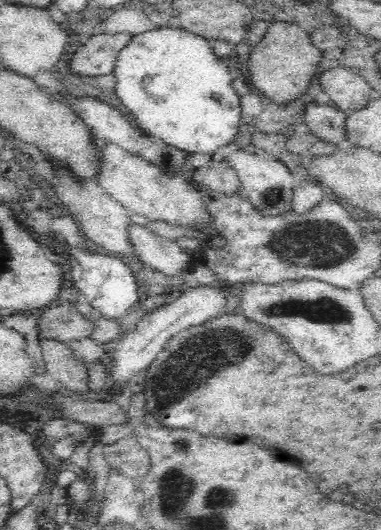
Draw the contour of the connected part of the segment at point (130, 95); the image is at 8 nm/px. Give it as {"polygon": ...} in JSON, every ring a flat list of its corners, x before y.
{"polygon":[[169,25,159,26,155,30,147,30,147,32,132,35,131,40,127,42,125,48,123,48,119,56,117,56,112,73,115,74,115,78,117,78,117,85,115,86,117,98,119,98,121,104,131,112,129,116,135,116,137,122,133,123,148,136,160,138,169,146,174,146,179,150,187,152,189,155,192,153,213,154,213,152,219,150,221,146,233,142,233,138,235,138,235,134,237,134,237,130,239,130,241,107,239,95,235,93,235,89,232,87,232,67,226,65,214,54,209,40,205,37,193,34,184,28,172,28]]}

